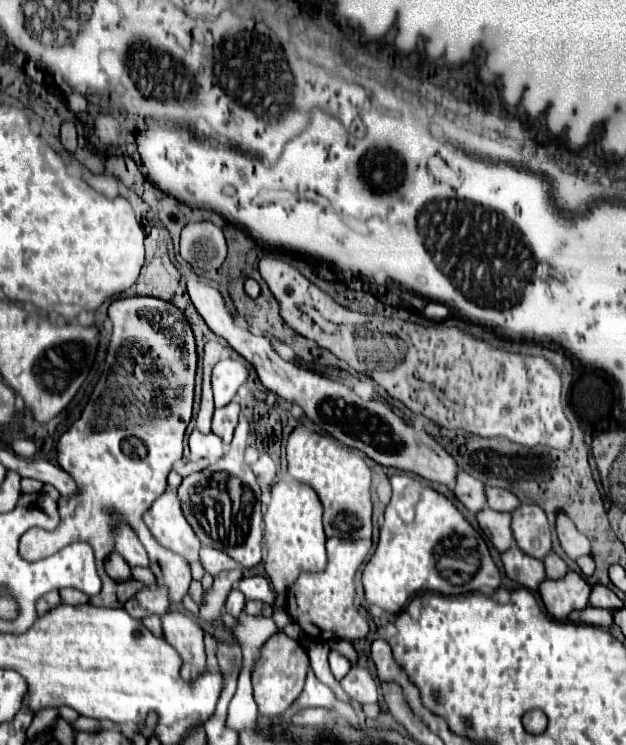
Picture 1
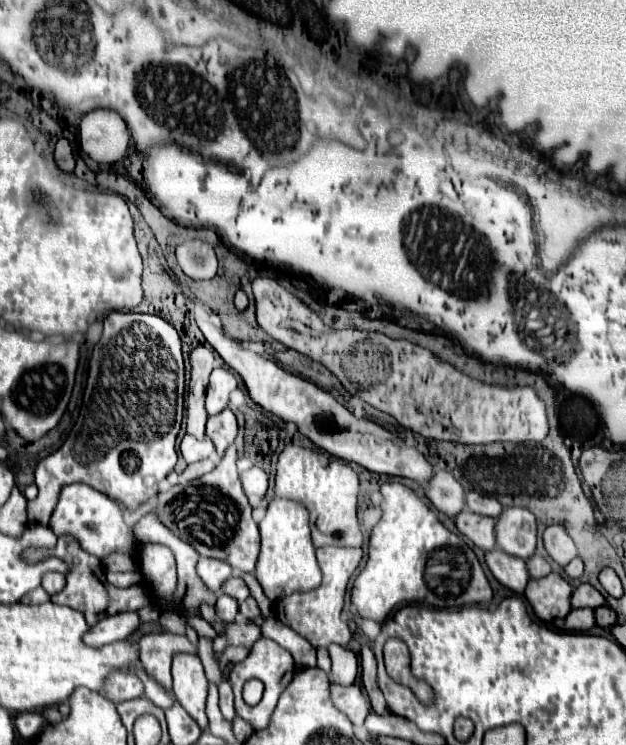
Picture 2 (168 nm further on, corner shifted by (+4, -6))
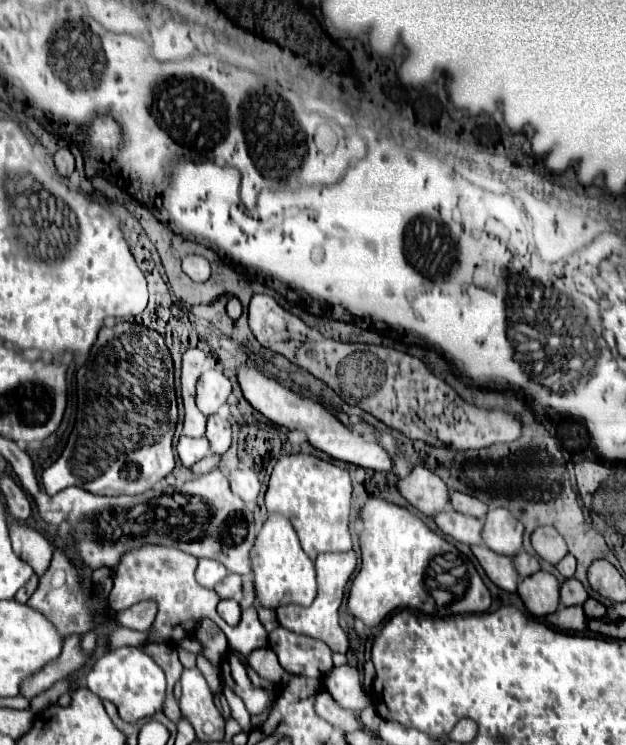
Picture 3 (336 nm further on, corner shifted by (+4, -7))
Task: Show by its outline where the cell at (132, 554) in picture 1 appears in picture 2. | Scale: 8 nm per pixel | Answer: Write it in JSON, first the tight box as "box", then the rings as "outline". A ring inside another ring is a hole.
{"box":[49,483,135,557],"outline":[[[73,483],[63,487],[59,505],[49,521],[49,529],[55,531],[57,537],[71,535],[83,551],[93,553],[97,557],[105,557],[115,551],[131,555],[135,551],[133,529],[125,525],[123,511],[111,499],[107,499],[105,495],[83,483]]]}

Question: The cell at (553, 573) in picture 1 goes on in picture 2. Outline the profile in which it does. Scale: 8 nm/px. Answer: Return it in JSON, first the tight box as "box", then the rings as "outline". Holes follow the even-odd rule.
{"box":[527,555,551,579],"outline":[[[533,555],[531,559],[527,559],[527,571],[533,579],[539,579],[539,577],[545,577],[547,573],[551,573],[551,567],[541,555]]]}

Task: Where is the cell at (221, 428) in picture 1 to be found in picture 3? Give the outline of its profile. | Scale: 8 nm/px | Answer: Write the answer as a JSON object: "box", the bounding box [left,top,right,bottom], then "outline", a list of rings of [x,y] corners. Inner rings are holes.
{"box":[207,414,231,454],"outline":[[[213,414],[207,418],[207,440],[211,442],[213,454],[225,454],[231,446],[231,424],[227,418],[221,418],[219,414]]]}

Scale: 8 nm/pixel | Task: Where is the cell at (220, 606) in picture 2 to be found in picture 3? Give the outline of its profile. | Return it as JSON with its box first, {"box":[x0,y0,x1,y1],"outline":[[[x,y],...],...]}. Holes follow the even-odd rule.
{"box":[217,600,241,626],"outline":[[[221,600],[217,606],[219,616],[229,624],[229,626],[237,626],[239,618],[241,618],[241,608],[235,600]]]}

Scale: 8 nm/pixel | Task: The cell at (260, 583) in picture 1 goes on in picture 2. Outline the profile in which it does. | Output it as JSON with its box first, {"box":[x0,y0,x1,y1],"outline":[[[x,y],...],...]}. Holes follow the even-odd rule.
{"box":[221,577,249,603],"outline":[[[229,577],[229,579],[223,583],[221,591],[223,591],[225,595],[237,599],[239,603],[243,603],[243,601],[249,597],[249,589],[247,589],[247,585],[245,585],[245,581],[243,581],[241,577]]]}

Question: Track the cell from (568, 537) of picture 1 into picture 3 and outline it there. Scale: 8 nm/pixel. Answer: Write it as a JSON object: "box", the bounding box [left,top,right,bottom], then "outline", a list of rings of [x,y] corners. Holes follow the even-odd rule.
{"box":[531,526,567,564],"outline":[[[541,526],[531,534],[531,544],[535,552],[549,564],[559,564],[567,554],[567,544],[553,526]]]}

